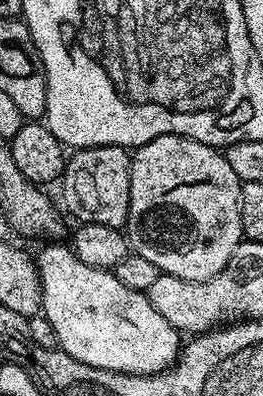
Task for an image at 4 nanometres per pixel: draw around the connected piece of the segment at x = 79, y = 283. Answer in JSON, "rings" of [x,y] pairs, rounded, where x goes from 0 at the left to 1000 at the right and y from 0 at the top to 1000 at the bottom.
{"rings":[[[240,611],[167,614],[179,619],[141,644],[141,664],[148,725],[163,730],[156,788],[186,803],[186,823],[202,823],[232,886],[293,904],[293,914],[418,939],[487,939],[510,949],[578,949],[654,927],[688,886],[688,843],[654,818],[627,813],[597,783],[582,783],[555,737],[490,732],[490,722],[445,712],[433,684],[323,672],[323,662],[308,662],[308,652],[293,652],[251,614],[224,614]]]}

